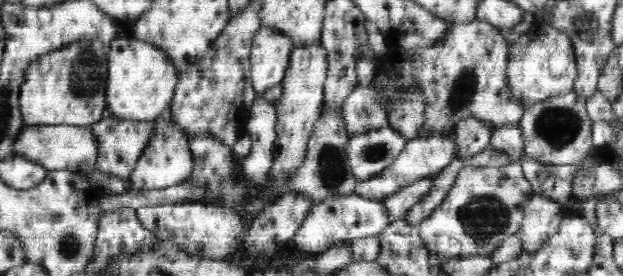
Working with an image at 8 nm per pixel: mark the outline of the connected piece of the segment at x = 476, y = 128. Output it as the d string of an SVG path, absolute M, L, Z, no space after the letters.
M467 118L465 121L459 122L453 131L456 137L454 145L457 146L459 158L469 159L473 155L485 151L490 145L494 128L475 118Z

